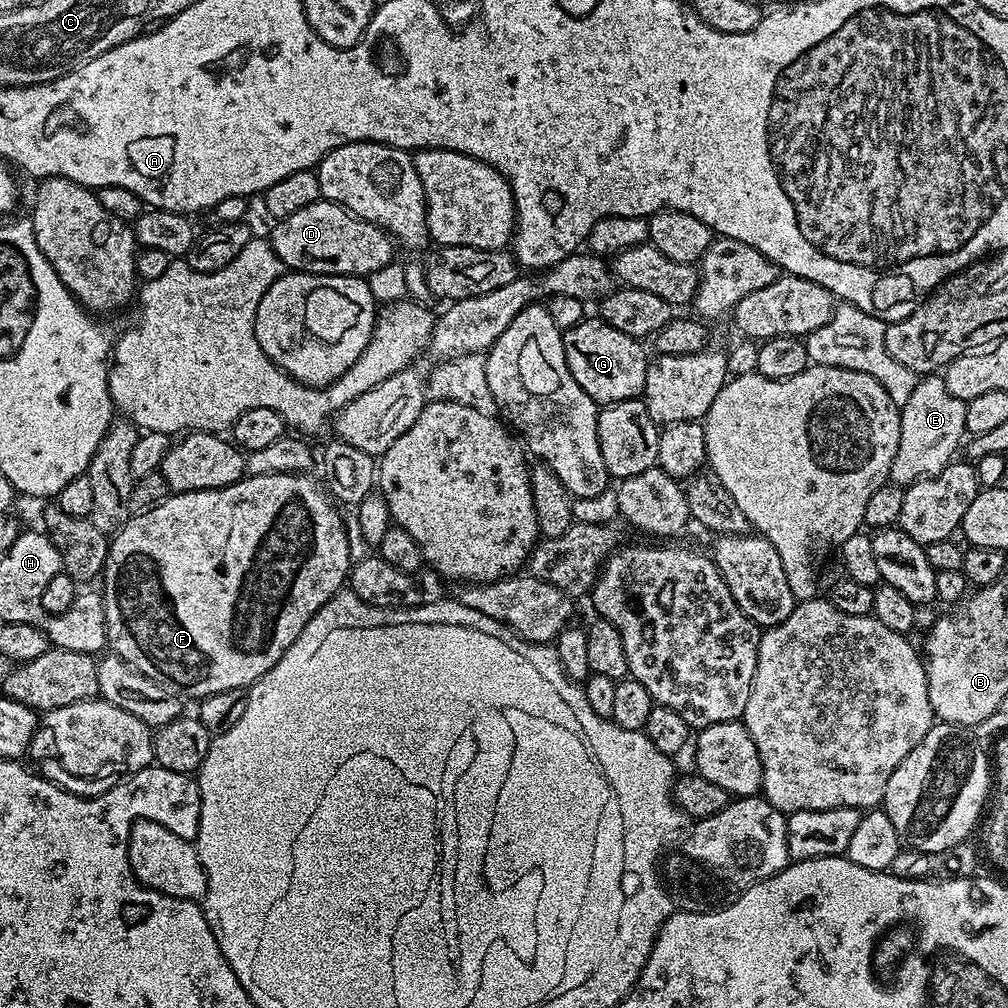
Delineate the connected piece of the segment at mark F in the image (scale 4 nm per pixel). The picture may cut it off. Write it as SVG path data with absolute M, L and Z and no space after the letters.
M282 472L257 476L248 474L243 480L225 488L170 494L158 506L154 506L154 510L135 513L111 537L108 557L104 563L102 595L106 610L107 647L130 666L134 666L134 670L146 674L146 678L158 682L181 698L203 698L210 694L222 694L222 690L251 688L254 681L269 672L274 662L278 662L278 658L282 658L282 654L294 646L294 638L302 634L302 626L306 626L306 622L310 622L310 618L314 618L314 614L318 614L318 610L322 610L322 606L326 606L326 602L330 602L330 598L334 598L334 594L345 587L353 565L345 517L340 514L341 509L333 503L327 491L317 481L316 485L311 478L308 474Z

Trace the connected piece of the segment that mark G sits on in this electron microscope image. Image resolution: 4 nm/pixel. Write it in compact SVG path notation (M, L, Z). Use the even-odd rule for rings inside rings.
M581 319L579 324L562 332L566 366L570 374L574 374L574 382L578 382L578 386L600 406L637 399L644 391L650 363L650 356L640 345L643 343L635 336L622 334L622 330L614 330L614 326L602 319L588 319Z

